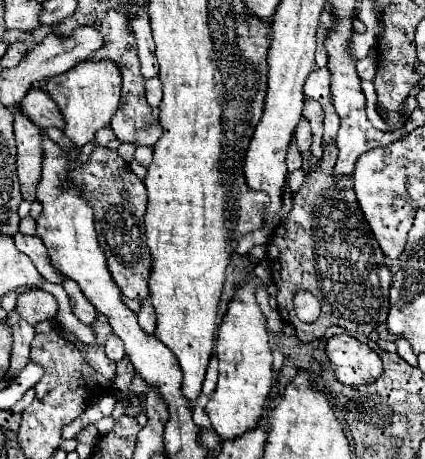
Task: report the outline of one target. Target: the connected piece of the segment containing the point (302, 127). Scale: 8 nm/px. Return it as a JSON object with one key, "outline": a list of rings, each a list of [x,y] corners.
{"outline":[[[306,118],[300,120],[300,124],[296,128],[296,134],[294,134],[294,140],[296,140],[296,146],[298,146],[298,150],[302,154],[310,148],[310,144],[312,144],[312,130],[310,130],[310,122]]]}

